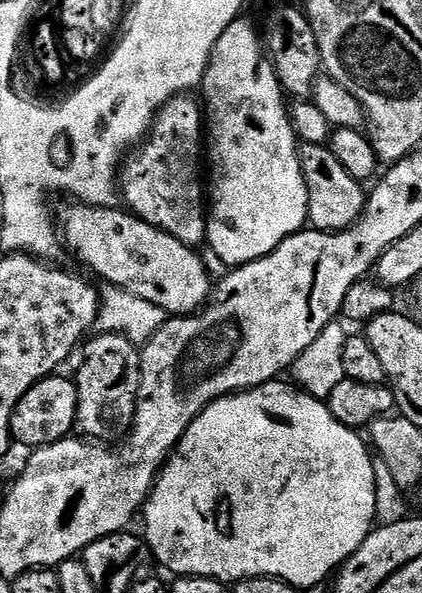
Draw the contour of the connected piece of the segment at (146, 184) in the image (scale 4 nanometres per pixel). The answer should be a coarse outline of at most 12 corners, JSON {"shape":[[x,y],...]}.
{"shape":[[187,93],[121,164],[122,202],[198,248],[205,115]]}

